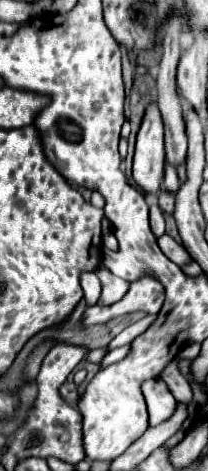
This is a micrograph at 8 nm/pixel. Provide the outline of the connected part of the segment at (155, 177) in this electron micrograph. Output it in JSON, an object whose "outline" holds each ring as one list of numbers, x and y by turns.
{"outline":[[157,103,145,111,137,147,133,157,133,181,143,195,157,195,165,173,165,151,163,151,163,121]]}

